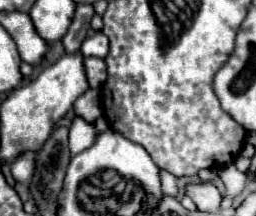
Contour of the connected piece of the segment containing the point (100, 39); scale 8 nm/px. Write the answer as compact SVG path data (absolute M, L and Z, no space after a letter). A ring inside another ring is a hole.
M97 31L93 37L87 37L87 39L83 41L83 45L81 45L81 53L83 53L83 55L105 57L107 51L109 51L109 41L107 41L107 37L105 37L101 31Z

